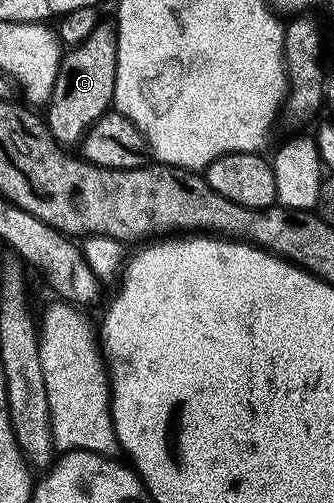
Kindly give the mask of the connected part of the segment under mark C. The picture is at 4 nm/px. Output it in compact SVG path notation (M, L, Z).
M106 22L98 23L83 41L73 45L61 57L50 100L44 108L46 125L57 144L77 145L92 126L92 122L111 111L116 90L117 61L118 30L113 23Z

